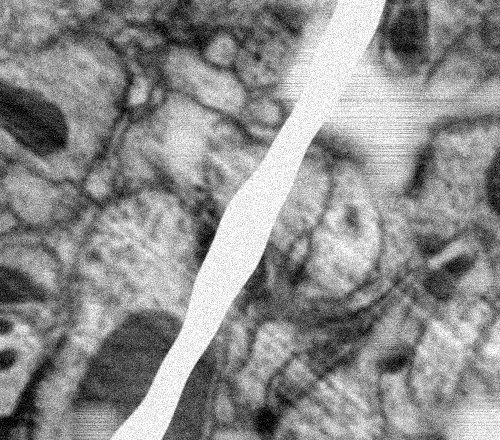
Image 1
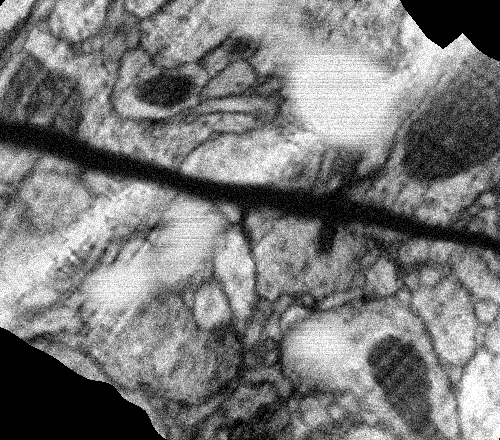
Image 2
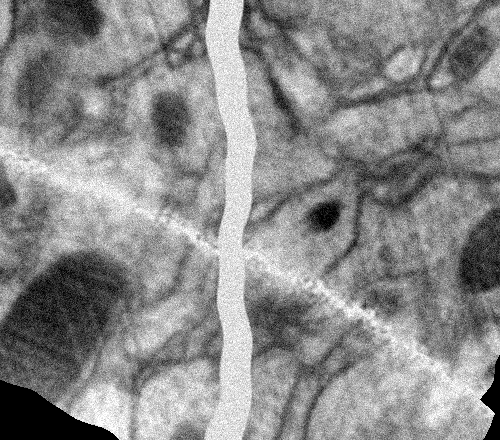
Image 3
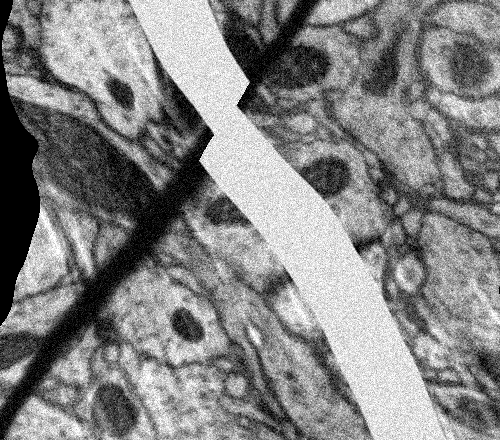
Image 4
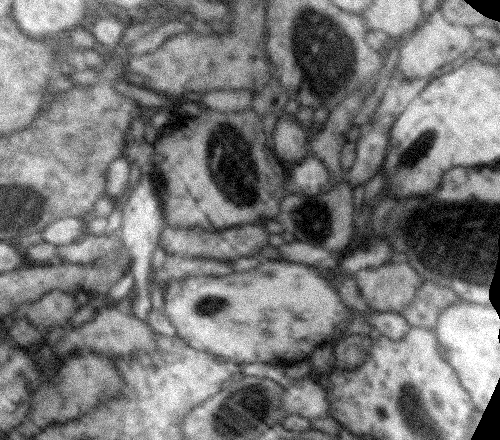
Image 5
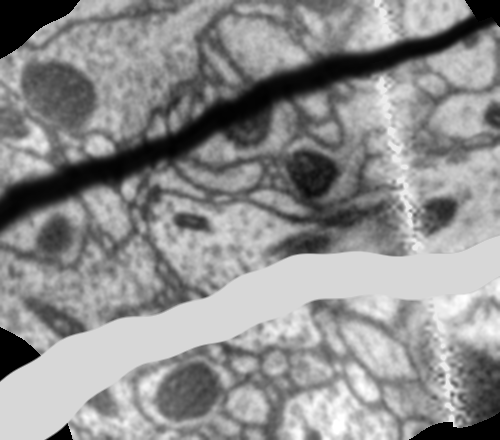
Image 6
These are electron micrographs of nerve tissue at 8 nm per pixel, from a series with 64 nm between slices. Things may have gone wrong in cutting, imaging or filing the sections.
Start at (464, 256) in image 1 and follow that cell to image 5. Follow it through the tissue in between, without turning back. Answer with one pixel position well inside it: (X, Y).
(247, 407)

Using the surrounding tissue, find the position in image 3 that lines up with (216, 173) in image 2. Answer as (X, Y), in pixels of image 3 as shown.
(321, 237)

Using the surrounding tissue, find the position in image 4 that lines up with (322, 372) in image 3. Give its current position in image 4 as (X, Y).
(59, 390)

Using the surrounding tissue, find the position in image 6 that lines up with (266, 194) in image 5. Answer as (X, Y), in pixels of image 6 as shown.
(274, 134)

